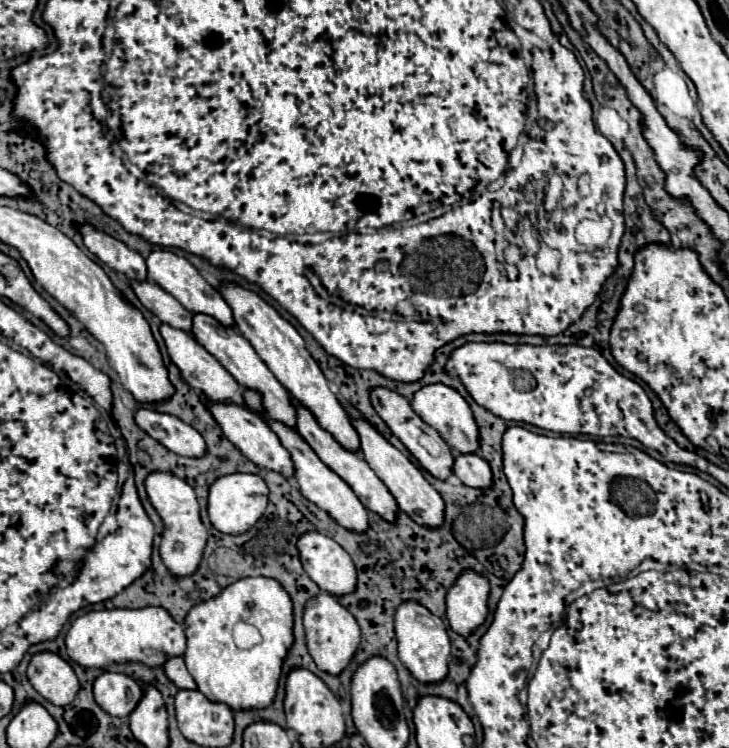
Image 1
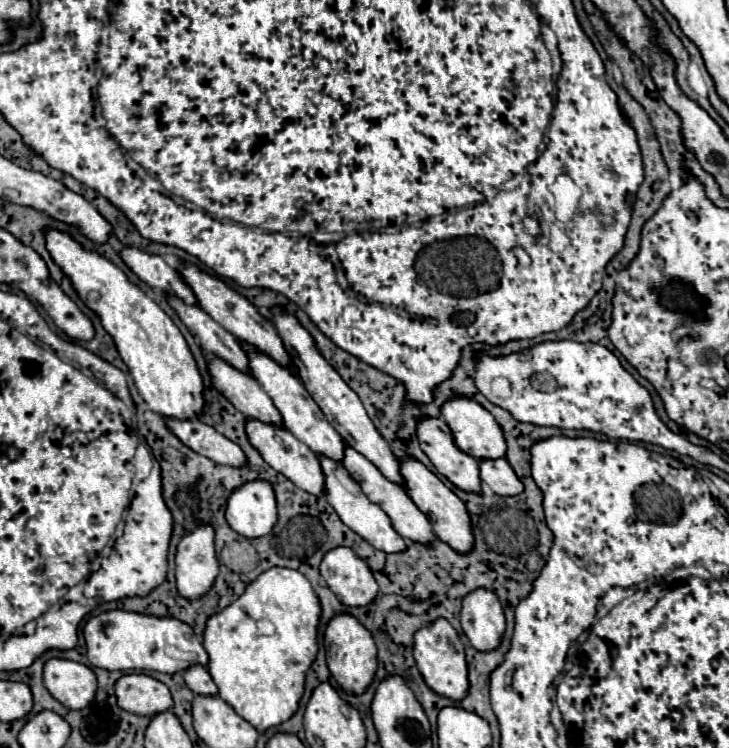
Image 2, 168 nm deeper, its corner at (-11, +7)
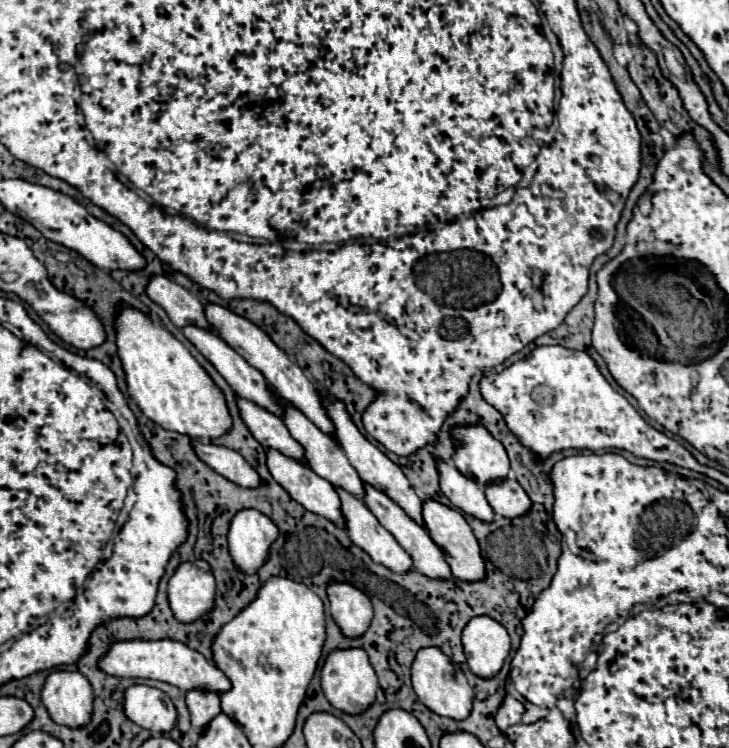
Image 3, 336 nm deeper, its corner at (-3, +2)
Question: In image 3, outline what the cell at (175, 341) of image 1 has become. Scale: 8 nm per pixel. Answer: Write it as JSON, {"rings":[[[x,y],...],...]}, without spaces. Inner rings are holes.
{"rings":[[[236,396],[236,404],[238,404],[238,410],[240,410],[240,418],[244,420],[244,424],[248,426],[252,436],[264,448],[276,448],[290,458],[304,460],[302,446],[290,436],[282,418],[278,418],[276,414],[268,412],[266,408],[262,408],[262,406],[258,406],[250,400],[244,400],[240,396]]]}

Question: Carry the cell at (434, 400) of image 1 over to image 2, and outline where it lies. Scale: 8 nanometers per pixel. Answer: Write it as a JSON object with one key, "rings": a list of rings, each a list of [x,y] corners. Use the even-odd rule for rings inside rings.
{"rings":[[[466,397],[452,399],[442,405],[442,419],[448,423],[448,427],[454,435],[454,443],[466,455],[470,455],[474,459],[502,459],[502,457],[506,457],[504,433],[500,429],[500,425],[496,423],[496,419],[480,403],[466,399]]]}

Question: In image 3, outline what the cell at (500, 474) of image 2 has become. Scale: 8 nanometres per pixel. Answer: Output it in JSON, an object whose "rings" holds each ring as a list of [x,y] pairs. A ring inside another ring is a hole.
{"rings":[[[514,478],[496,480],[496,482],[486,484],[484,494],[486,494],[486,500],[492,506],[492,510],[500,516],[514,518],[514,516],[528,512],[530,498]]]}

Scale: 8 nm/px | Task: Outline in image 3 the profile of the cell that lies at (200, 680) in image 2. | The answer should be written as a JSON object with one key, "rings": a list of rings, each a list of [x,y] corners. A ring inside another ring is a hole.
{"rings":[[[188,690],[186,704],[192,716],[192,726],[196,732],[204,730],[204,722],[210,722],[216,714],[220,714],[220,698],[208,690]]]}

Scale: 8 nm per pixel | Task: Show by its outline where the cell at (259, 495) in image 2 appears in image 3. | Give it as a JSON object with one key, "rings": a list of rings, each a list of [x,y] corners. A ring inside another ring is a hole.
{"rings":[[[254,508],[236,512],[228,528],[228,548],[240,570],[252,574],[268,558],[268,546],[276,540],[274,522]]]}

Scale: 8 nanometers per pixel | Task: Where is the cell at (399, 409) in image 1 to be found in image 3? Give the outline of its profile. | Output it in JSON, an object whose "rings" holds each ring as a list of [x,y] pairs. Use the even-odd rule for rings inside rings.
{"rings":[[[436,458],[436,468],[440,474],[440,490],[456,508],[484,522],[492,520],[494,512],[486,502],[484,490],[478,482],[464,476],[452,462],[446,462],[442,458]]]}

